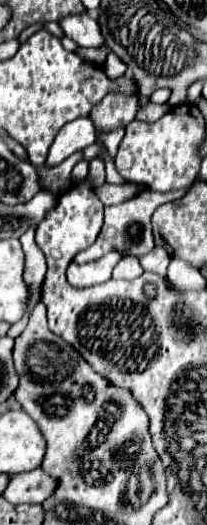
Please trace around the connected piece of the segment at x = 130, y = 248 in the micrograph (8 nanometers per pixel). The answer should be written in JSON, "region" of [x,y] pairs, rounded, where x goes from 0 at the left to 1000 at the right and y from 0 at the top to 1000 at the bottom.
{"region":[[[884,356],[884,360],[855,360],[855,364],[816,364],[807,368],[700,360],[700,366],[667,371],[667,375],[614,379],[614,383],[570,390],[507,394],[507,425],[498,425],[498,432],[488,432],[488,444],[478,444],[469,459],[420,474],[420,482],[372,482],[362,501],[391,505],[391,501],[440,501],[440,497],[488,493],[488,490],[517,482],[517,470],[527,470],[527,467],[565,470],[565,478],[575,478],[585,486],[681,490],[681,486],[720,482],[720,478],[739,474],[739,444],[729,444],[729,410],[739,410],[739,402],[749,402],[768,390],[787,390],[807,379],[816,379],[816,383],[874,379],[903,364],[913,364],[913,356]]]}

